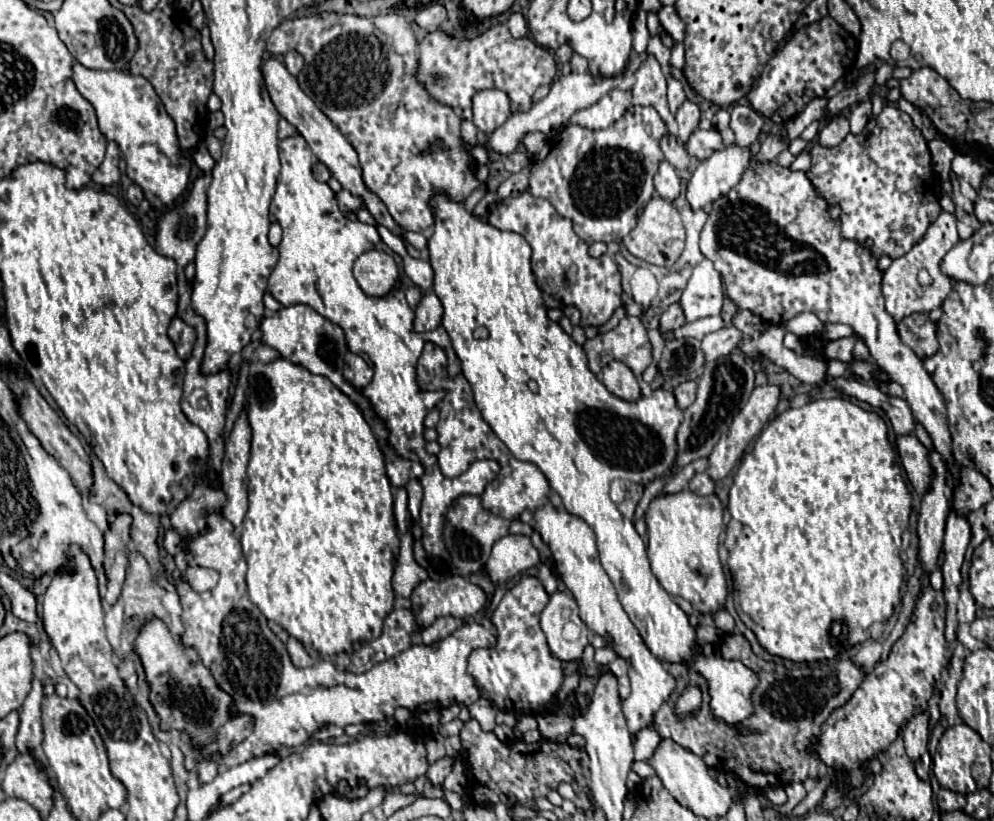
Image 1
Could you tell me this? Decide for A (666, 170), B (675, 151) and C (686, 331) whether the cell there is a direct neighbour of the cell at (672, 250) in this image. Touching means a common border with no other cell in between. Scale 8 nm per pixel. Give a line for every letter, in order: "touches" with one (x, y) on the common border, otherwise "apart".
A: touches (663, 197)
B: apart
C: apart

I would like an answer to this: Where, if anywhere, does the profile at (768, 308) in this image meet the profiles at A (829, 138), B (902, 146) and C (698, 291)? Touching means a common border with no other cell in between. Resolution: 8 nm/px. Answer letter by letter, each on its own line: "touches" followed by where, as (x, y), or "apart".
A: apart
B: touches (857, 239)
C: touches (717, 271)

